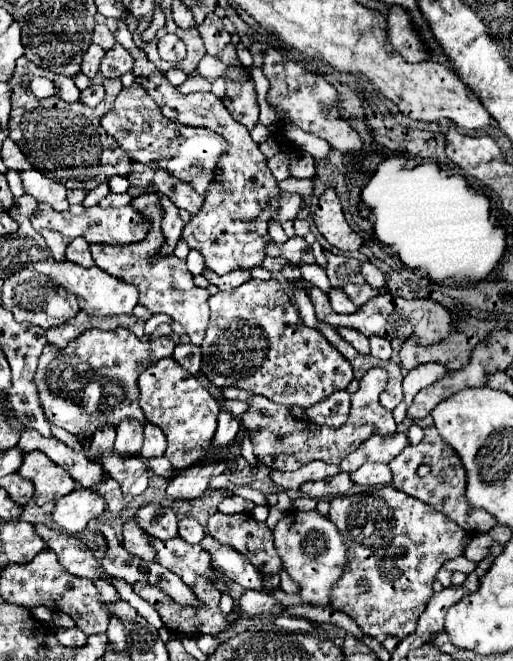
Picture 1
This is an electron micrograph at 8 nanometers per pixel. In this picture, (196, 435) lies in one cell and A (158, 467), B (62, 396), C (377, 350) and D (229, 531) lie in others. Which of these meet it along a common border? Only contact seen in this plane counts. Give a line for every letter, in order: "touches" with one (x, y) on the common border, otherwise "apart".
A: touches (169, 461)
B: touches (138, 386)
C: apart
D: apart

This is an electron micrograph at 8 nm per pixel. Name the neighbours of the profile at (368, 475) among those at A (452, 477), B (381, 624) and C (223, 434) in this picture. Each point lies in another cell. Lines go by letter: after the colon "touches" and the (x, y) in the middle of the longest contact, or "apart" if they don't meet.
A: touches (391, 473)
B: touches (380, 486)
C: apart

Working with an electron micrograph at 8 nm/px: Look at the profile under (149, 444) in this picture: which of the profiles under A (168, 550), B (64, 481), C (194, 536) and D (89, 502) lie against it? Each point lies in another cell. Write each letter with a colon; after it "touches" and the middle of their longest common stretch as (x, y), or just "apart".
A: apart
B: apart
C: apart
D: apart

